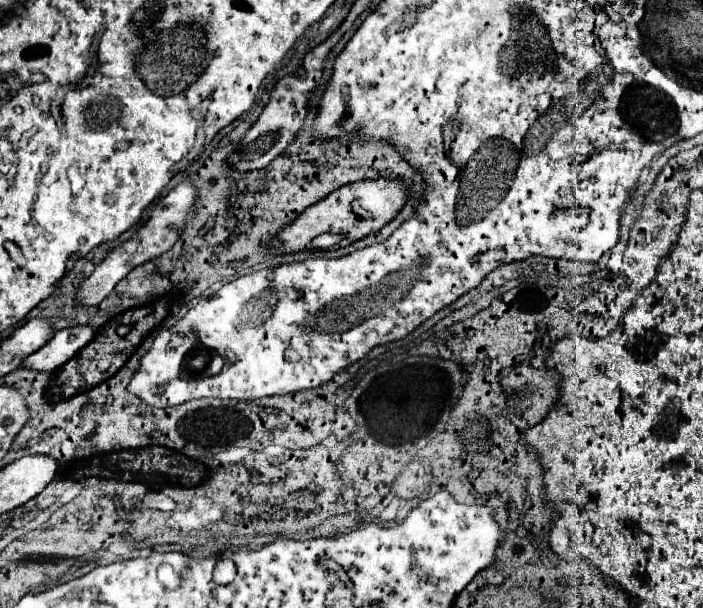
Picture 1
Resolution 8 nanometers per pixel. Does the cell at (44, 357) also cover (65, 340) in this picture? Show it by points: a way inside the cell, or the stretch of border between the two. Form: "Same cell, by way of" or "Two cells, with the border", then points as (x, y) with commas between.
Same cell, by way of (53, 350)

